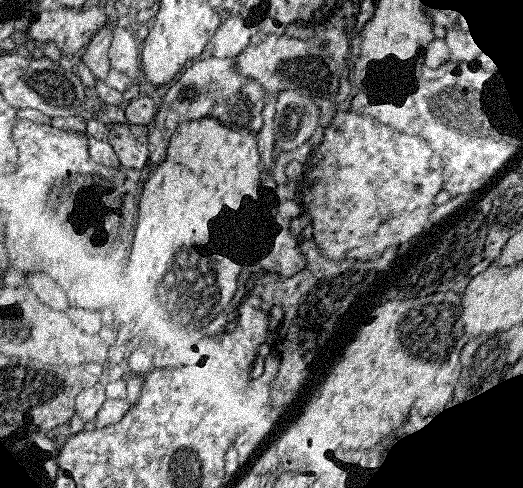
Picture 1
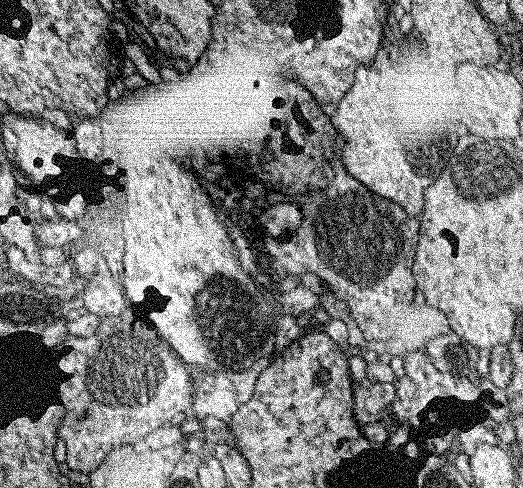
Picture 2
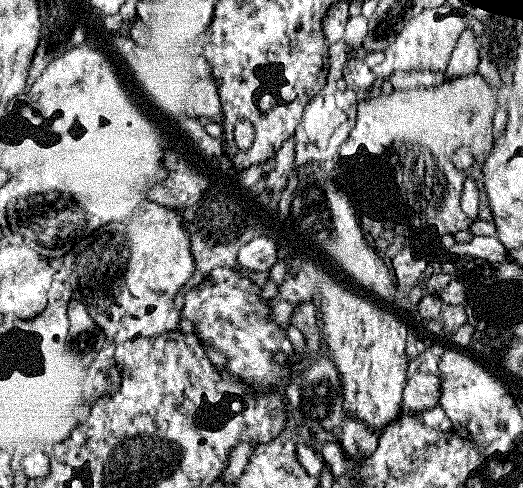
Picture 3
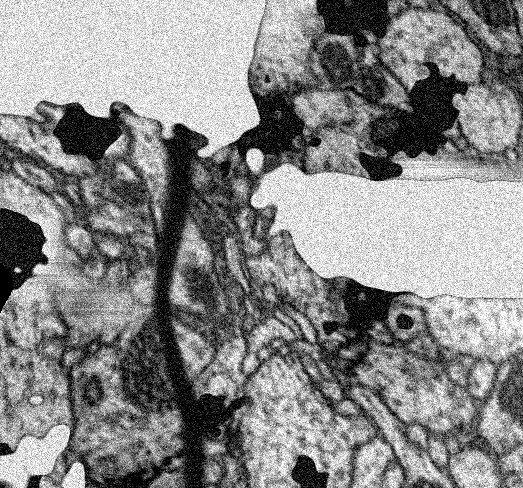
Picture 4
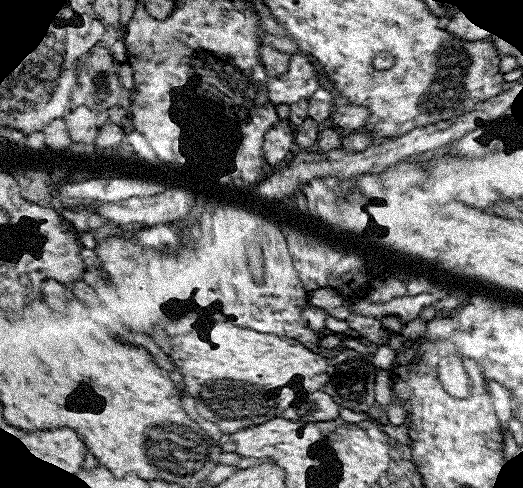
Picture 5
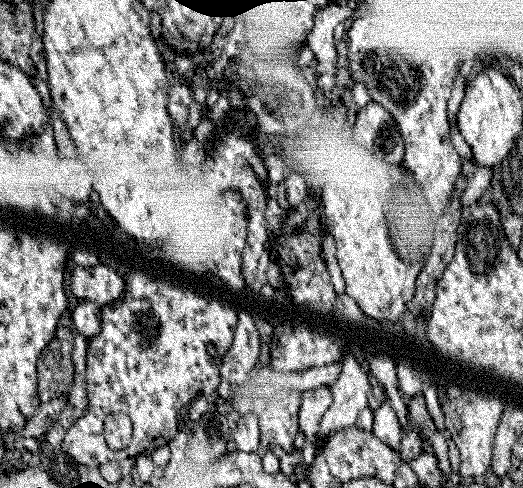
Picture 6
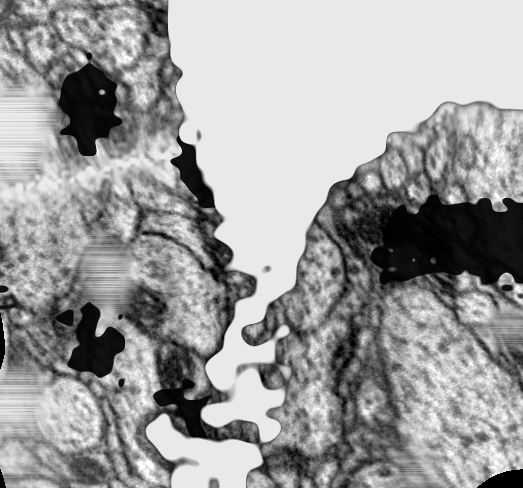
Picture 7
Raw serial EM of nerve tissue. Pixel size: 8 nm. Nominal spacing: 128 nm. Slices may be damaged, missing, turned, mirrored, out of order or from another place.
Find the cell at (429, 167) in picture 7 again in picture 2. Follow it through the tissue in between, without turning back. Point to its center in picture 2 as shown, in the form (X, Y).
(51, 276)

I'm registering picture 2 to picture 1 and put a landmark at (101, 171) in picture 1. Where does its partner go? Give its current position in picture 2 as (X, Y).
(103, 338)

